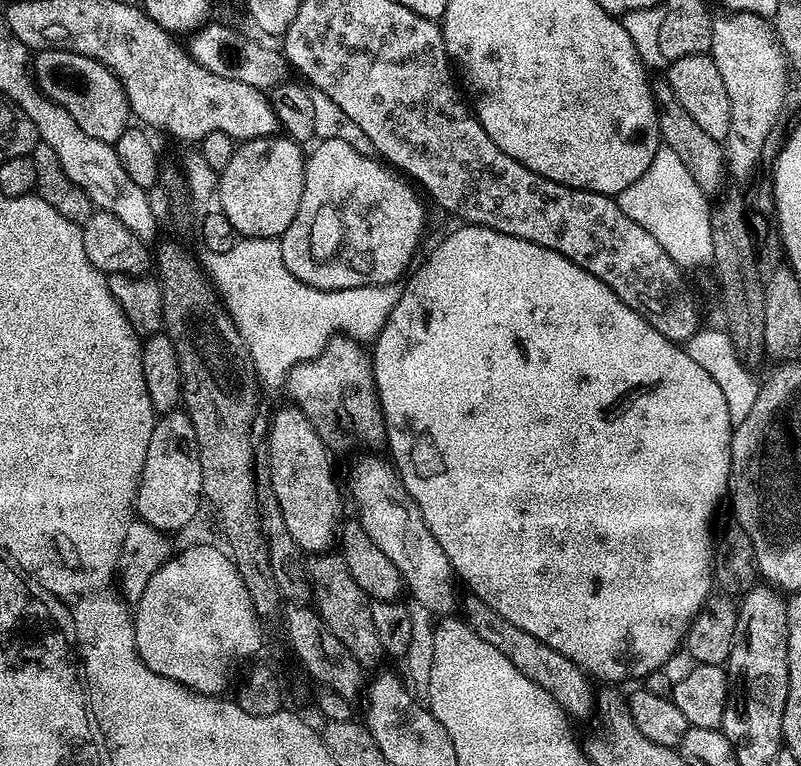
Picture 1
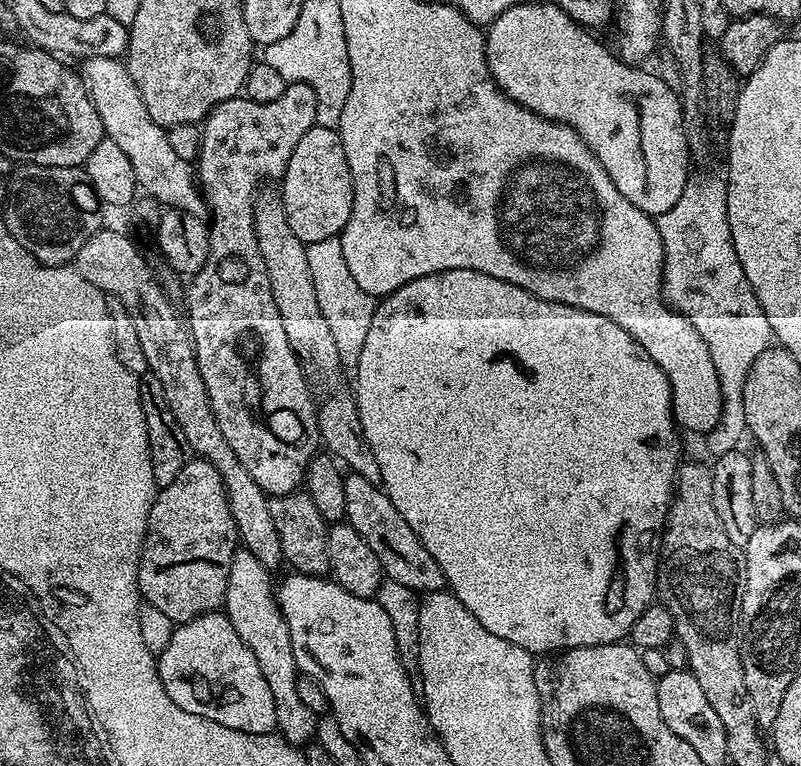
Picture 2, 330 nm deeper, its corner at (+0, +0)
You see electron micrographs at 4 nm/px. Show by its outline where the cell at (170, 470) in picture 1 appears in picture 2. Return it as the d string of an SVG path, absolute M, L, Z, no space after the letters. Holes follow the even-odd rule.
M189 458L186 466L182 466L182 470L175 476L174 482L170 482L170 486L160 488L157 491L156 501L148 515L148 532L144 535L144 545L140 551L140 565L138 566L138 586L140 587L143 603L154 606L154 610L162 610L162 614L166 614L166 618L170 618L176 624L184 624L187 620L195 618L195 616L205 616L207 612L217 611L224 603L226 582L230 582L230 562L237 551L238 537L236 535L236 523L230 514L228 495L218 470L214 470L214 466L208 460Z

